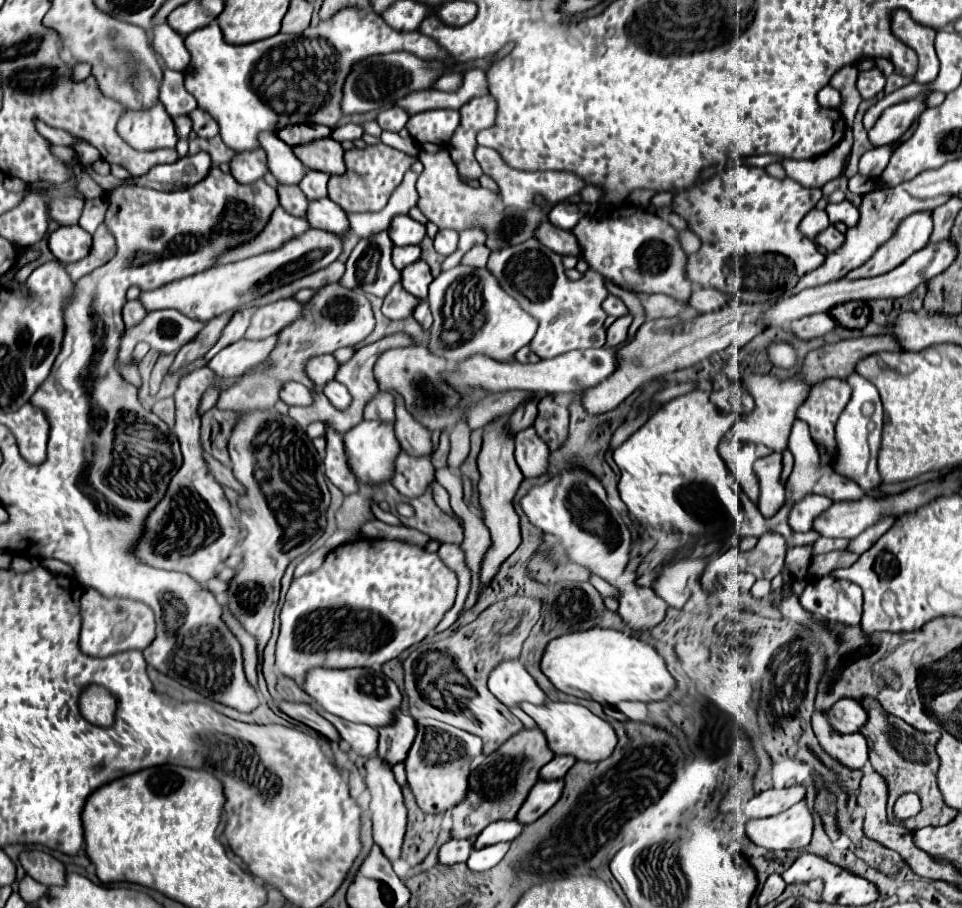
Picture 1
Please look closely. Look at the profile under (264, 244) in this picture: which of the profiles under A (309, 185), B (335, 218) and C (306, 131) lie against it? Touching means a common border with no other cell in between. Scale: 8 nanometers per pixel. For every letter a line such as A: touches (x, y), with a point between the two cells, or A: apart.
A: apart
B: touches (307, 222)
C: apart

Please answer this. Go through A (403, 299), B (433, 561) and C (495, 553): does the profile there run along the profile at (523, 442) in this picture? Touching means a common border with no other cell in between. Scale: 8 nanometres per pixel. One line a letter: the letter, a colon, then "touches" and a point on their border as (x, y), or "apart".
A: apart
B: apart
C: touches (515, 459)

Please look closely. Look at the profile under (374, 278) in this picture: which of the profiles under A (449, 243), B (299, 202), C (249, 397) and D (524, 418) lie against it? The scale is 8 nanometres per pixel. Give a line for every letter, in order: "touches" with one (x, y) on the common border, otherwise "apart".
A: apart
B: apart
C: touches (350, 288)
D: apart

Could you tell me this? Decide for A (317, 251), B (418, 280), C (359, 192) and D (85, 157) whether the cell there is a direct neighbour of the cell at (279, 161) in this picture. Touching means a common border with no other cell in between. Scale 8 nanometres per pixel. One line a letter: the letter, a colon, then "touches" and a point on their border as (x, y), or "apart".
A: apart
B: apart
C: apart
D: apart

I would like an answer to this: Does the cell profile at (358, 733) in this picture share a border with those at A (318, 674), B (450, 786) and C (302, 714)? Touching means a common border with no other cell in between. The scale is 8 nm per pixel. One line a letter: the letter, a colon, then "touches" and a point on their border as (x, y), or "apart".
A: touches (353, 721)
B: apart
C: touches (333, 724)

